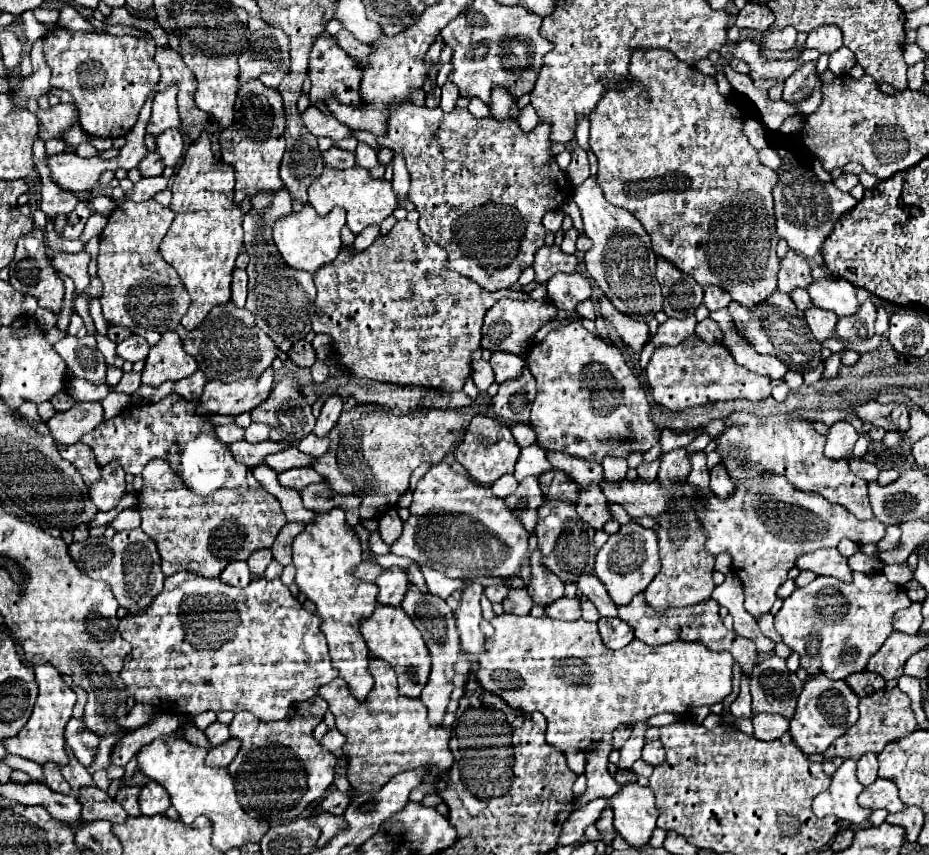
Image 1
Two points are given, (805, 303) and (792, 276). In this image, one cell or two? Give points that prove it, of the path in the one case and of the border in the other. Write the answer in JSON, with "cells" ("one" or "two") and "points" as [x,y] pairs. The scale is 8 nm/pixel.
{"cells":"two","points":[[790,296],[792,294],[792,291],[795,291],[796,289],[807,289]]}

